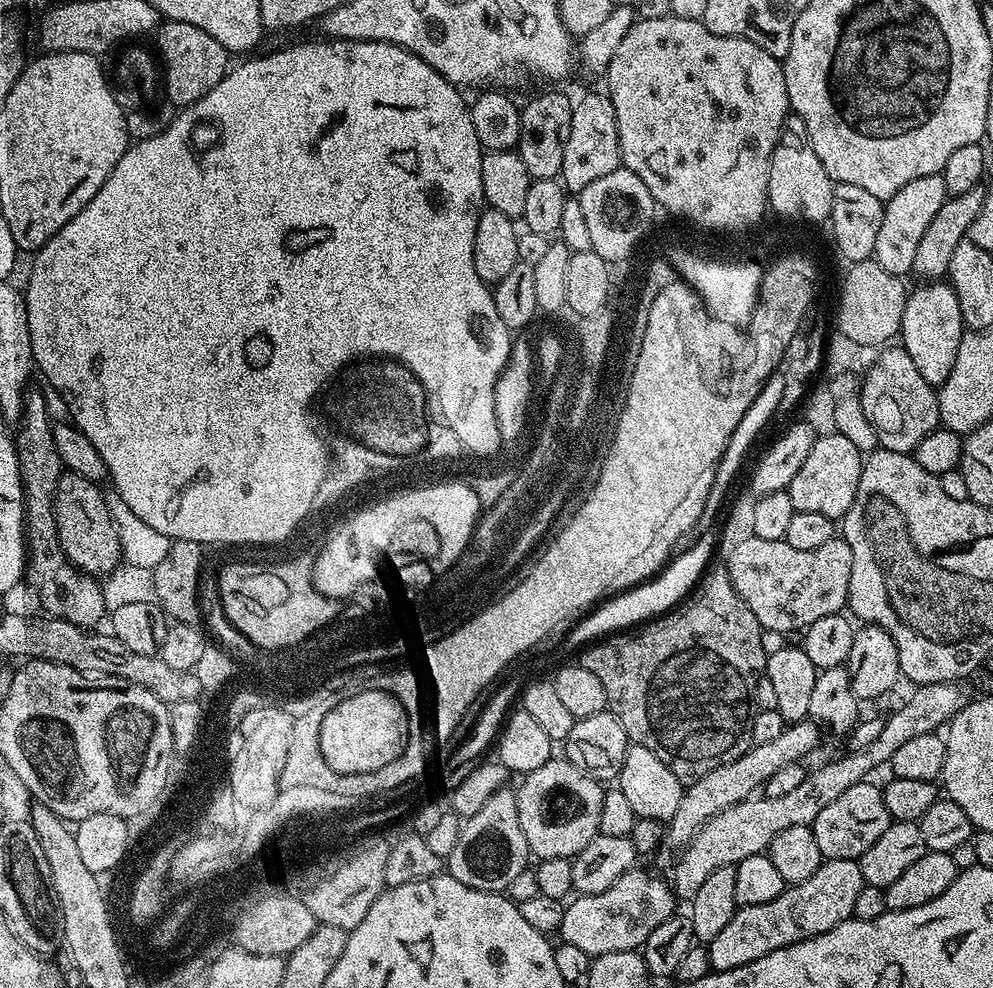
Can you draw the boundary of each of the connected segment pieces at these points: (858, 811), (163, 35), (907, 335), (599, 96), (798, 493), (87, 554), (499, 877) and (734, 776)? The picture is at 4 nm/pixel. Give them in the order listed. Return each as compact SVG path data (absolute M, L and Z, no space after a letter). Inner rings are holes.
M865 782L850 786L850 790L845 790L837 800L830 802L830 806L824 807L819 812L818 818L814 818L810 827L814 834L814 842L818 842L818 850L824 860L859 861L860 856L866 854L866 850L870 850L870 846L874 846L874 842L878 842L878 838L882 838L882 834L886 834L890 817L886 810L884 793L879 783L877 785L872 783Z
M164 20L154 33L155 51L158 60L164 63L164 92L167 103L176 105L177 109L187 108L189 104L198 102L230 71L230 54L206 30L198 30L198 26L190 26L190 22Z
M924 282L919 286L921 288L908 292L898 340L906 354L910 354L918 374L922 374L926 382L939 386L946 382L946 378L950 378L950 369L958 354L958 342L962 342L966 329L962 310L958 306L958 294L954 294L951 283Z
M588 92L572 106L570 138L566 138L566 154L562 157L562 170L559 174L565 189L572 194L586 190L590 182L610 174L610 170L622 167L618 118L614 118L614 102L611 96L600 92Z
M832 430L829 433L829 436L817 435L814 446L810 446L810 454L806 454L806 462L802 462L802 467L798 474L794 474L786 490L796 511L826 514L826 518L839 521L848 513L850 506L854 506L854 494L858 494L862 453L841 432Z
M65 471L56 487L52 505L56 515L58 538L68 563L89 576L104 578L122 564L122 549L120 532L112 521L108 501L105 493L100 493L100 488L99 483Z
M505 786L486 798L486 806L482 806L478 814L461 823L458 843L446 858L446 872L476 892L503 893L529 864L526 834L522 834L522 822L518 822L516 794L511 787Z
M811 718L791 721L784 727L782 734L778 734L778 738L773 738L771 742L753 744L746 754L742 754L734 762L726 762L702 774L702 778L691 781L684 789L682 802L678 802L678 810L674 810L674 818L667 821L667 843L672 843L676 850L683 849L714 814L749 799L757 790L763 789L765 782L778 770L782 770L782 766L801 763L807 752L815 750L820 732L822 733L821 725Z

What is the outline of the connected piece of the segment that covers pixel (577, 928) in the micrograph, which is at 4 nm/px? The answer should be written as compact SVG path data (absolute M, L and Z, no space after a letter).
M637 866L622 874L622 878L618 878L610 890L602 890L602 894L577 895L576 901L565 907L559 939L586 950L590 958L643 949L646 938L654 934L656 927L662 926L666 918L677 915L678 897L665 877L664 881L652 872L643 872L642 868Z

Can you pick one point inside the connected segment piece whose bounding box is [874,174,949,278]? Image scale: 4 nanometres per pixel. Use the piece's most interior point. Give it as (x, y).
(907, 215)

